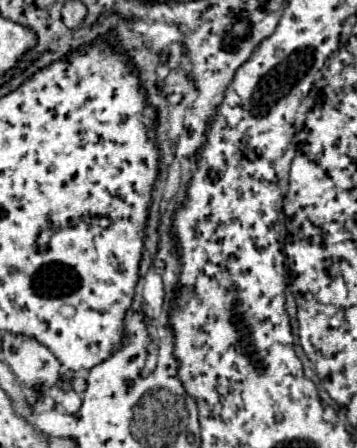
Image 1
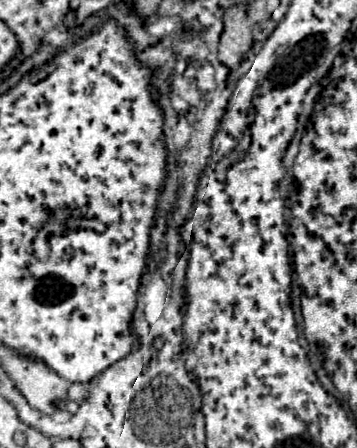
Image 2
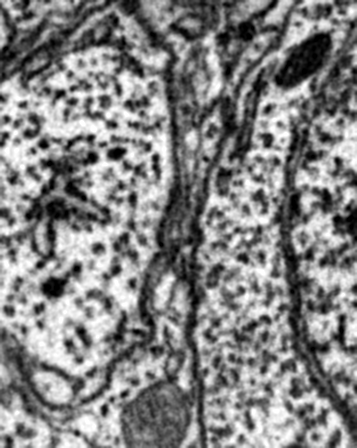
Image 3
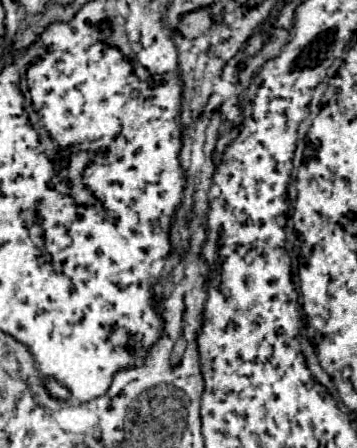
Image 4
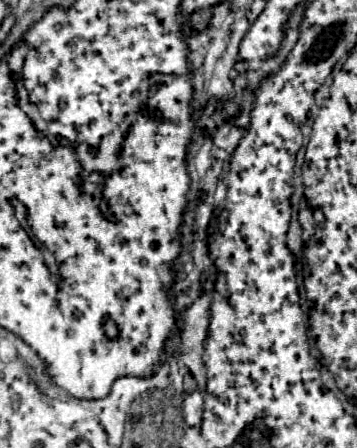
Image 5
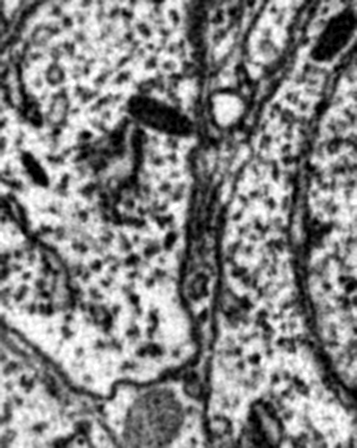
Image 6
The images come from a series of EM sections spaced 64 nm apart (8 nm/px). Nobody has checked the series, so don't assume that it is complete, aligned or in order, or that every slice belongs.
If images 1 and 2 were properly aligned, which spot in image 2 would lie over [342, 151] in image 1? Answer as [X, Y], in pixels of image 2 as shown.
[345, 144]

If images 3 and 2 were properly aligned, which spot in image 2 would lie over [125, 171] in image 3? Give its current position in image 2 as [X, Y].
[122, 178]

